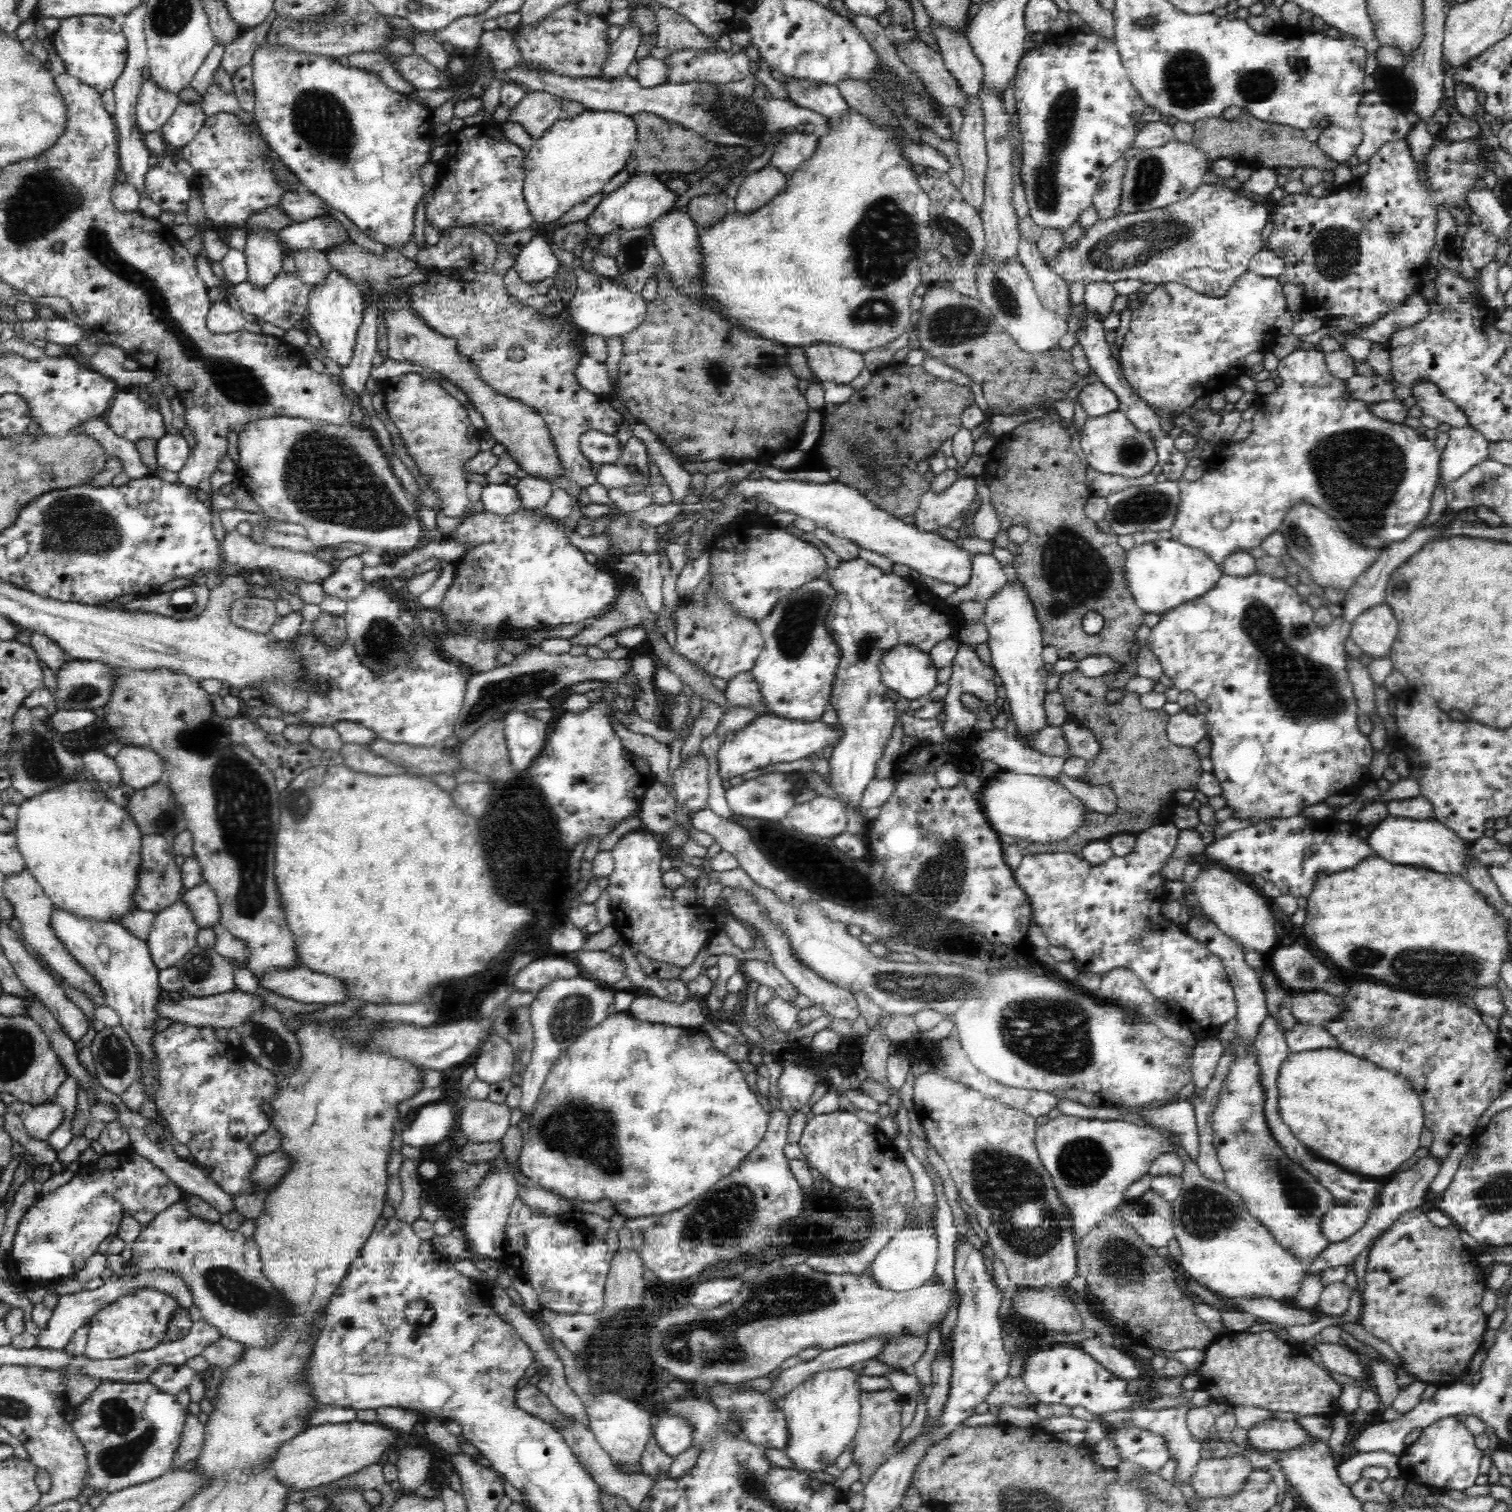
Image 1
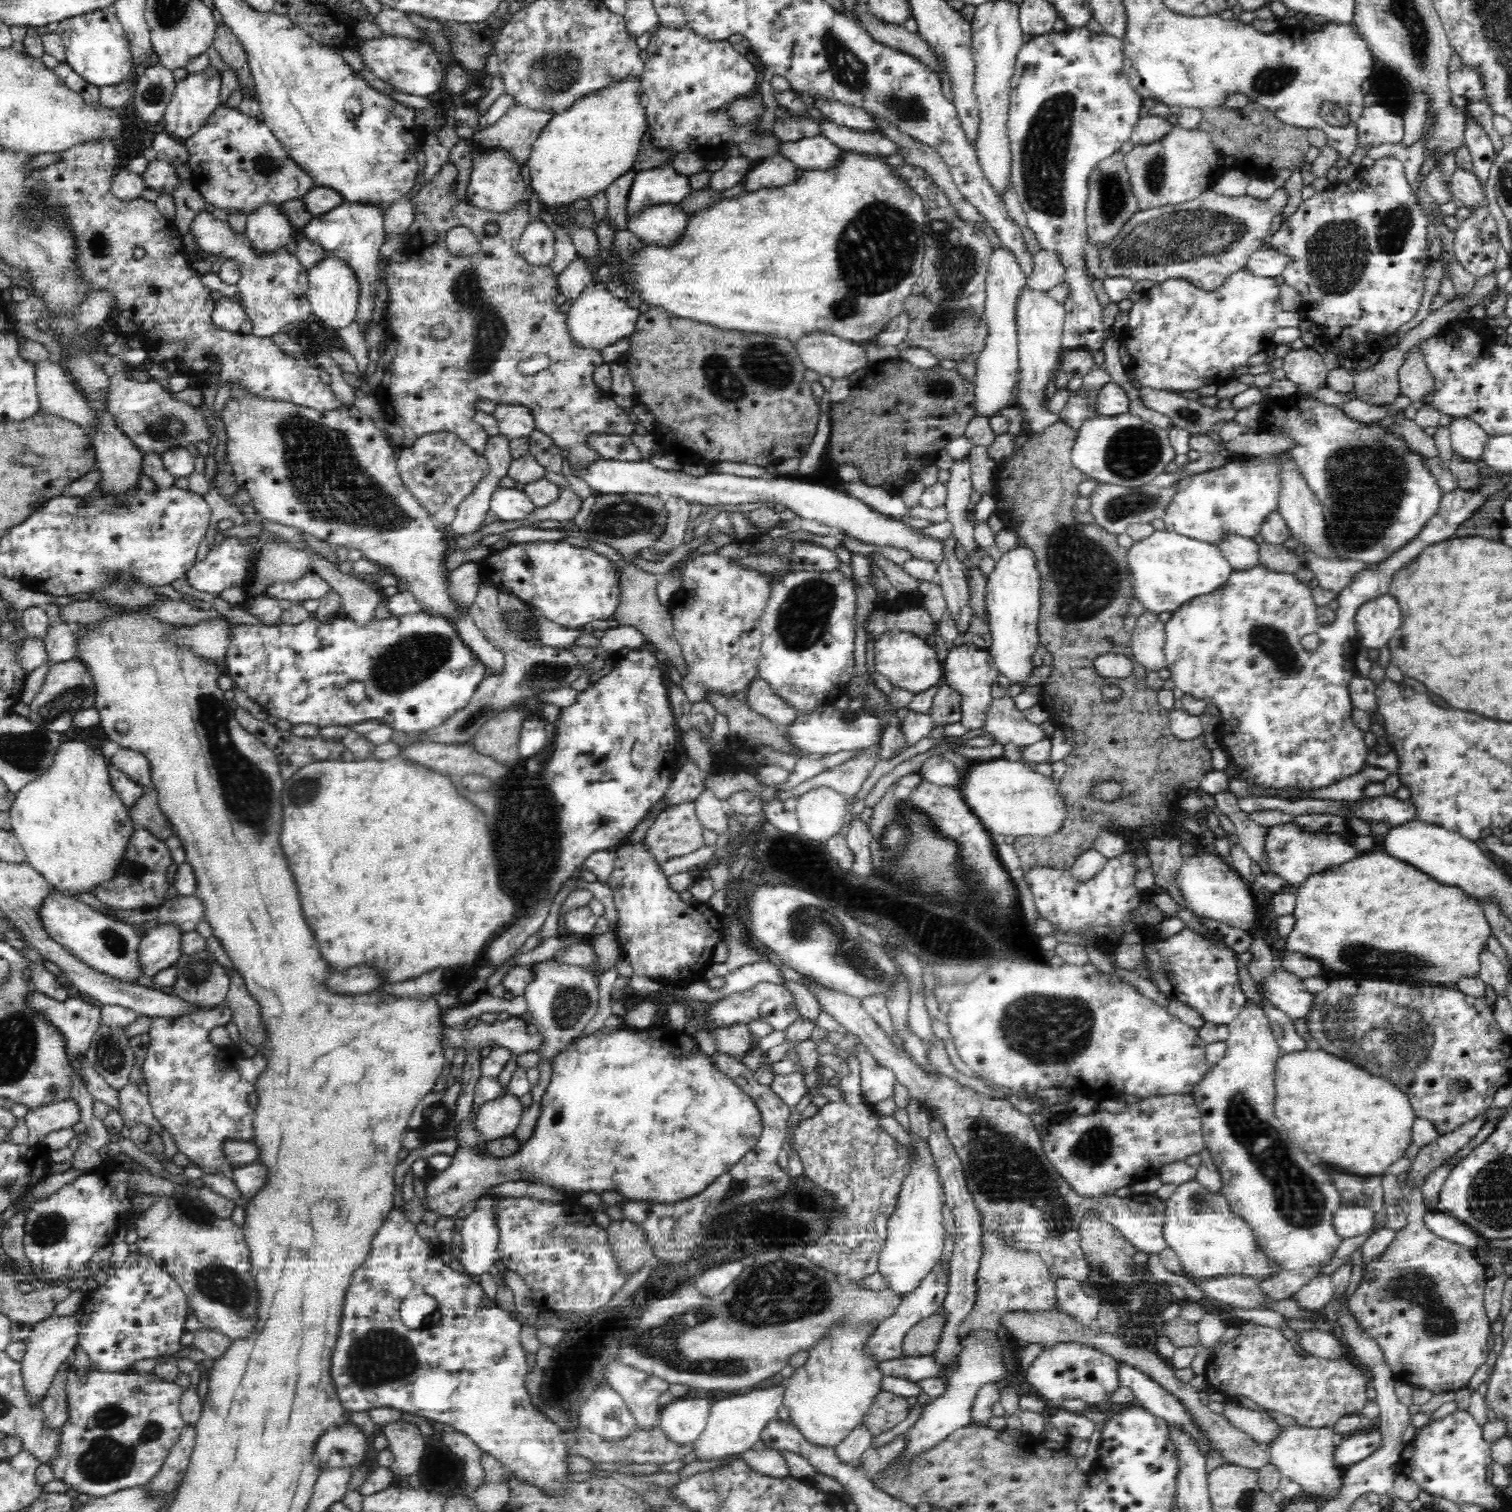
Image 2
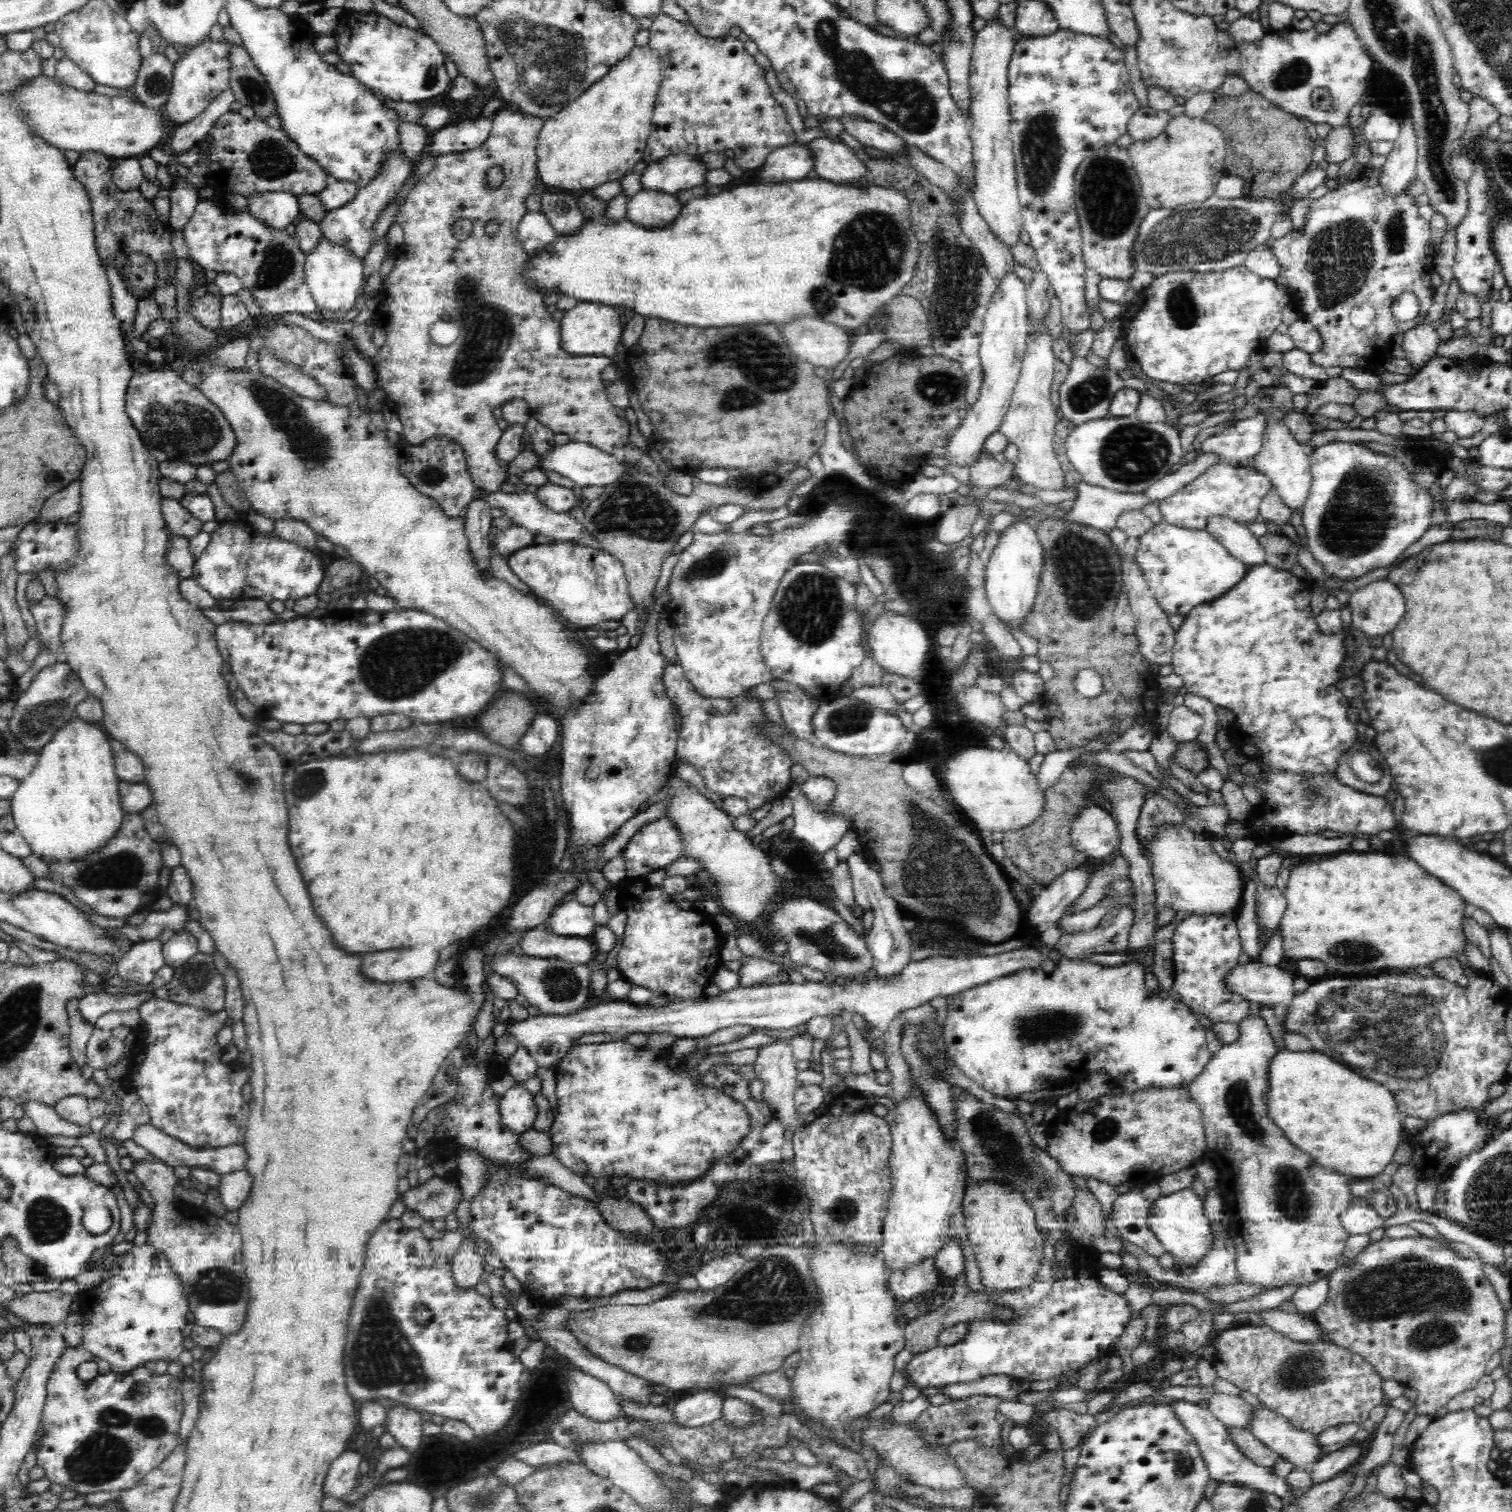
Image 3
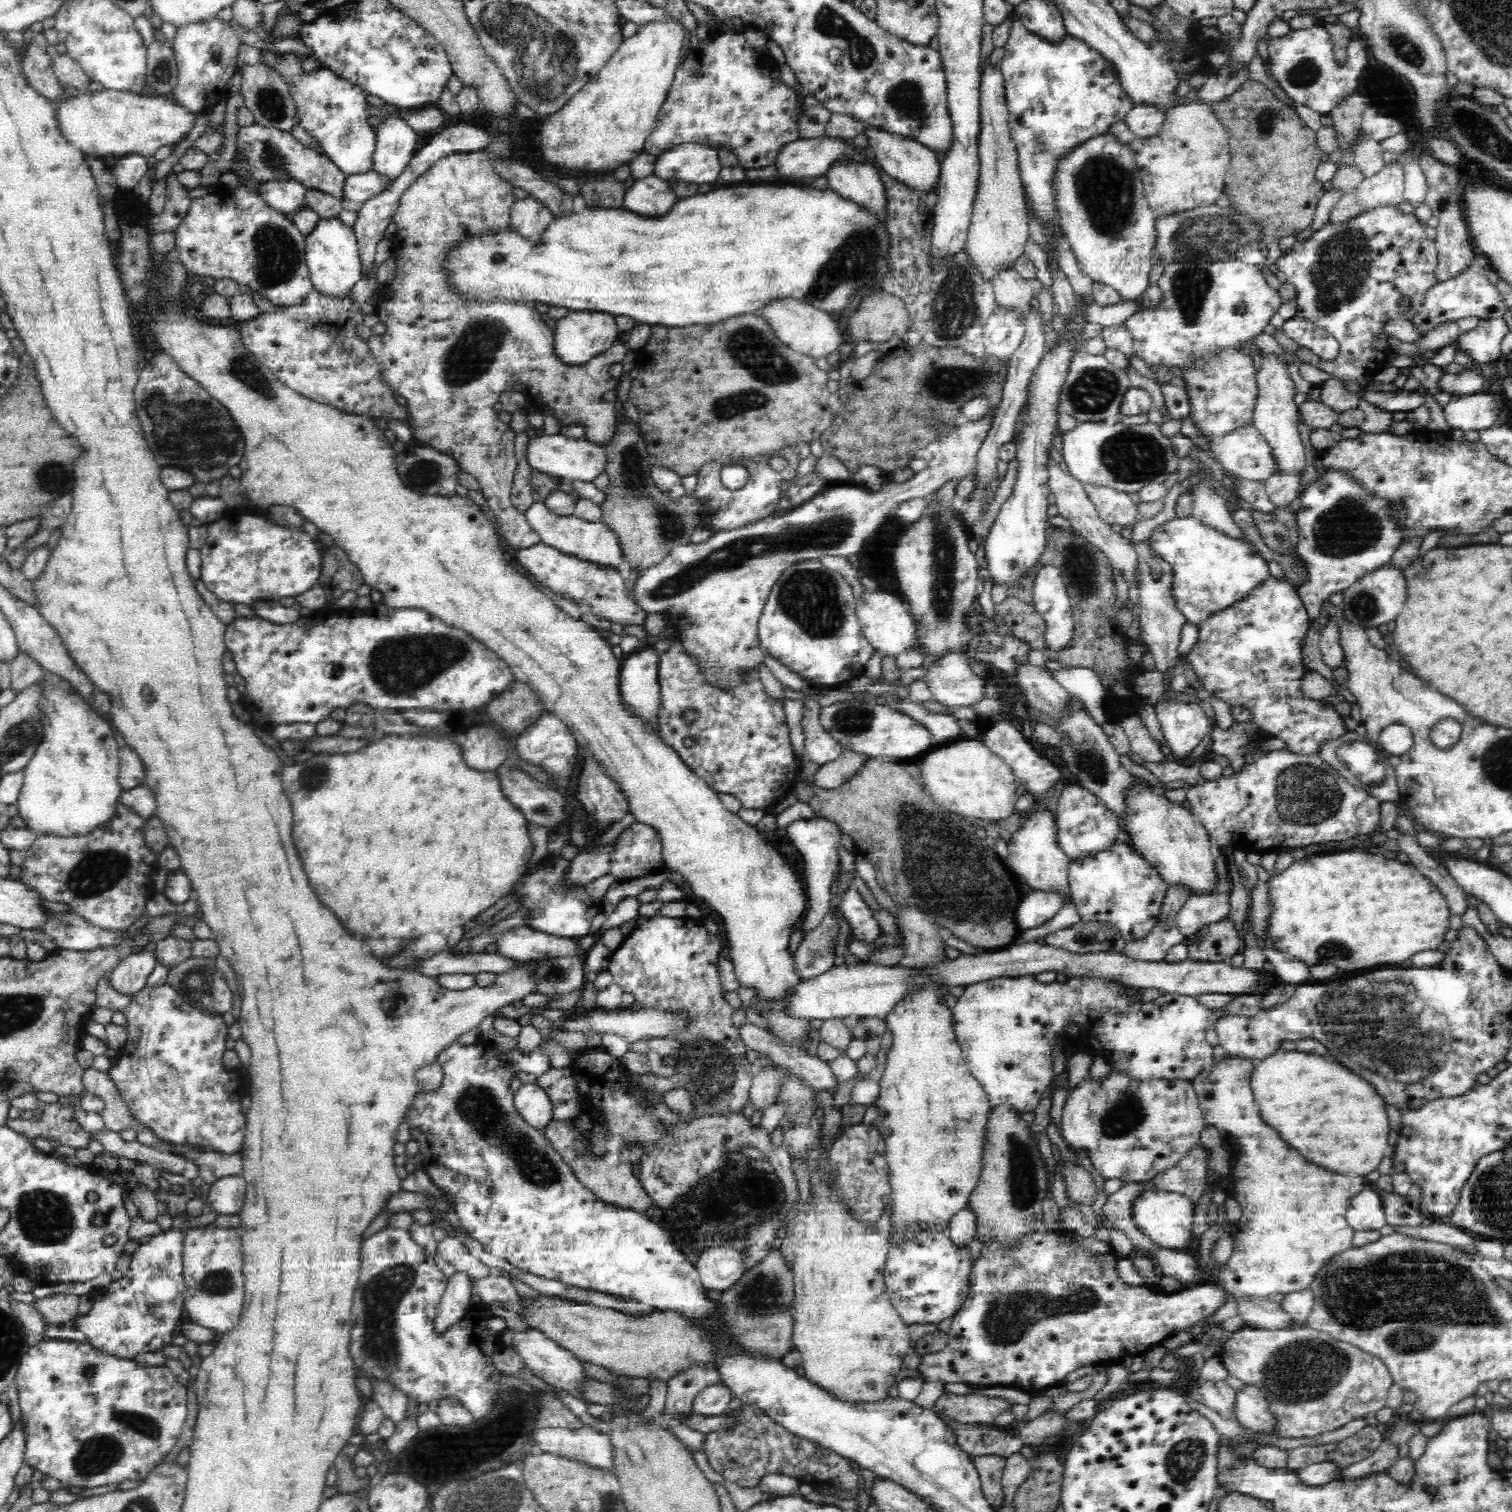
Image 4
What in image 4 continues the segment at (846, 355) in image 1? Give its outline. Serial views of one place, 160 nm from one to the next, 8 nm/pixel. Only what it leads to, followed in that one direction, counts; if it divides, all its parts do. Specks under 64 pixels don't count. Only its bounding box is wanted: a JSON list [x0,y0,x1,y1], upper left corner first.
[761,300,848,360]

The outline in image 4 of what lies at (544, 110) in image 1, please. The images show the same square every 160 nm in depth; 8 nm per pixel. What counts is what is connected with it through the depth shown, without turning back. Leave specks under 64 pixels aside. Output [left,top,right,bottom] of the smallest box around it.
[367,131,629,553]

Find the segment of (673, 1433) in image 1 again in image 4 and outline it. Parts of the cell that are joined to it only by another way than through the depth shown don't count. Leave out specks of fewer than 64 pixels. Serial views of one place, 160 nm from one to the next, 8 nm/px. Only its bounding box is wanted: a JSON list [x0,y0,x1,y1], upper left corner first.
[692,1384,733,1416]

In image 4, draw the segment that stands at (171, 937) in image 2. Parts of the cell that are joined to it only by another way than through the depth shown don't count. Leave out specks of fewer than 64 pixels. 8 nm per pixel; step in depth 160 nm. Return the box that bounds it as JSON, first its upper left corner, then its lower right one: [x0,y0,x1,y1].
[111,950,157,995]

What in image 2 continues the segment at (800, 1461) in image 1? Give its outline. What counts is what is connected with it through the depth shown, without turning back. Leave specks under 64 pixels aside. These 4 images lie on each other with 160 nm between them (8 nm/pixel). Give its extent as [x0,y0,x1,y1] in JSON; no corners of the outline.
[784,1326,883,1449]

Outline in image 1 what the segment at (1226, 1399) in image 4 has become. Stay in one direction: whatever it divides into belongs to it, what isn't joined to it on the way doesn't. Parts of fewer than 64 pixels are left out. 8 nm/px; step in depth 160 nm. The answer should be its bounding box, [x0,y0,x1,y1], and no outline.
[1247,1420,1309,1452]

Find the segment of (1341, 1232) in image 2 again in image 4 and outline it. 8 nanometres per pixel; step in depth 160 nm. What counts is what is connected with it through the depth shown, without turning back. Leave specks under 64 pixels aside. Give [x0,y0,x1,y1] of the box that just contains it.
[1345,1189,1387,1231]

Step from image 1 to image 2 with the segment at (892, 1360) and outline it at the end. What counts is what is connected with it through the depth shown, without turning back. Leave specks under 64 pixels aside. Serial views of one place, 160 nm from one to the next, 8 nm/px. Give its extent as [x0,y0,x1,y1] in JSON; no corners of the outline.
[902,1314,944,1357]

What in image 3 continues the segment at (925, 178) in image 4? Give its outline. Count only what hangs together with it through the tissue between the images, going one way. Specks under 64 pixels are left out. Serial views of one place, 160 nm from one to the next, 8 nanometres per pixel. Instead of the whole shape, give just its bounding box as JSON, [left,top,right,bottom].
[840,117,904,154]

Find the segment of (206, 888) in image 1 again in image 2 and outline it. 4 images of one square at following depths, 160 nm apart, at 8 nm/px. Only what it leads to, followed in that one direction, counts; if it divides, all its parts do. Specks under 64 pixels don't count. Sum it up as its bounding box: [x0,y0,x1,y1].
[159,894,206,933]

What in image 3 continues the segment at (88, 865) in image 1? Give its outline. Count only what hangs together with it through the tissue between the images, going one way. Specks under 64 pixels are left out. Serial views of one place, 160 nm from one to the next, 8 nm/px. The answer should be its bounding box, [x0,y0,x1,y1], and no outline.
[11,716,125,862]

